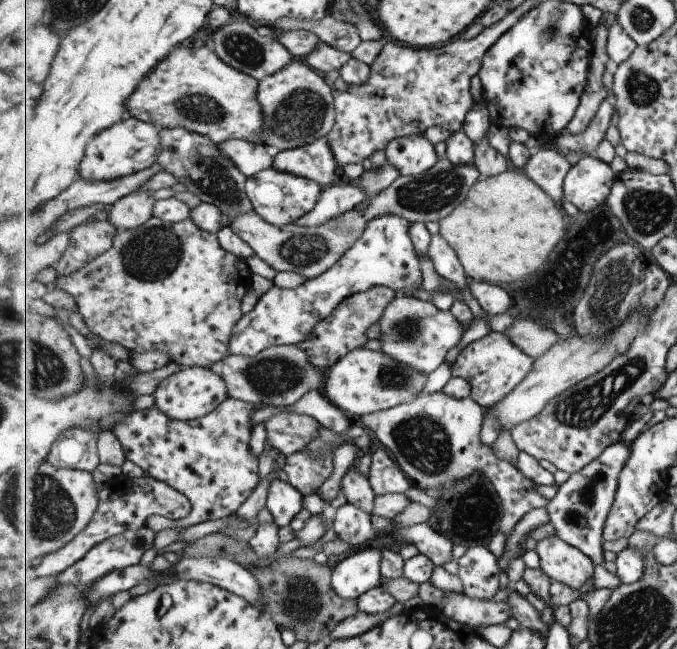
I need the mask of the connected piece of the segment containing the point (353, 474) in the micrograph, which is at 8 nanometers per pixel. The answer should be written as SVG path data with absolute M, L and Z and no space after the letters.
M355 462L342 480L342 492L347 502L373 515L377 494L368 478L358 470Z

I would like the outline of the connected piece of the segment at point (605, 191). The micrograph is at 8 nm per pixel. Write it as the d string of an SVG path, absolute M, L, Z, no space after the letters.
M593 154L585 155L565 177L566 200L579 212L588 213L607 202L616 180L617 176L609 164Z

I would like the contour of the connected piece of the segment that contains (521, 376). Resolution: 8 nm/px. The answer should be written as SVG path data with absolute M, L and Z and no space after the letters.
M493 331L481 340L469 343L451 364L451 374L472 384L472 398L489 409L507 398L533 370L536 359L518 347L507 333Z

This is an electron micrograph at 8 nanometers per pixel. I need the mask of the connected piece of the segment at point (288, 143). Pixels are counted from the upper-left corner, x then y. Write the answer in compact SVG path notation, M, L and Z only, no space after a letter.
M295 59L282 71L260 81L258 99L264 112L263 140L273 152L302 147L327 137L336 123L332 84L304 59Z

